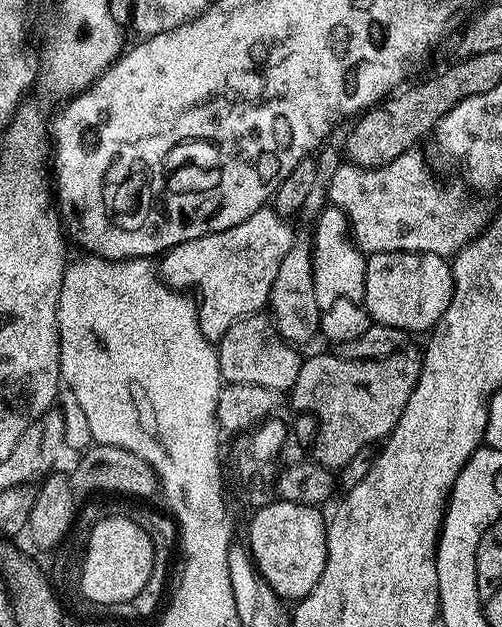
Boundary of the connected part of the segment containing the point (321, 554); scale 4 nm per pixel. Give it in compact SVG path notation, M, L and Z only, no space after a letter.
M280 498L252 513L247 541L249 555L253 557L262 578L282 601L302 600L323 574L323 566L327 562L327 520L321 514L321 508L303 506Z

